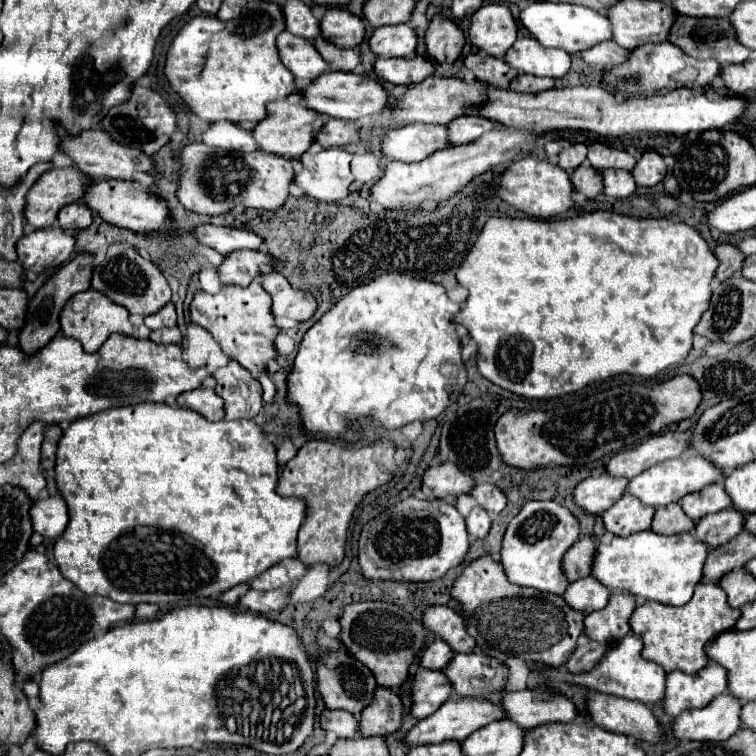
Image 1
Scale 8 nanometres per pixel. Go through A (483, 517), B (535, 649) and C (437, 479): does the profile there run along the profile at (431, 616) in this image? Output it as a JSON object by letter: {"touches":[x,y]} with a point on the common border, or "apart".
{"A":"apart","B":{"touches":[466,628]},"C":"apart"}

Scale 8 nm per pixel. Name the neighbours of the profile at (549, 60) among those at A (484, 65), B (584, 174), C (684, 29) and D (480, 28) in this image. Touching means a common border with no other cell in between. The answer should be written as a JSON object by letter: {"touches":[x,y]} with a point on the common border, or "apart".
{"A":{"touches":[510,65]},"B":"apart","C":"apart","D":{"touches":[511,46]}}

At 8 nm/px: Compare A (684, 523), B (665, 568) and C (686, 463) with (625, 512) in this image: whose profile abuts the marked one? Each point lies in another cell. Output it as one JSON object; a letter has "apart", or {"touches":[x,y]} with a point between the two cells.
{"A":{"touches":[652,517]},"B":{"touches":[632,533]},"C":{"touches":[641,500]}}

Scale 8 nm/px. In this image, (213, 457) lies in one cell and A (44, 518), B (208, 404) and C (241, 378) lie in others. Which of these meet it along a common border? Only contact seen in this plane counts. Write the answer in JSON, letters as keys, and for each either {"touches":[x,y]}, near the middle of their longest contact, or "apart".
{"A":{"touches":[67,513]},"B":{"touches":[198,412]},"C":{"touches":[239,419]}}

